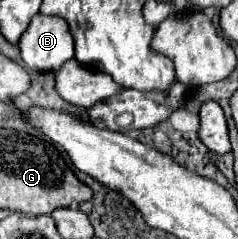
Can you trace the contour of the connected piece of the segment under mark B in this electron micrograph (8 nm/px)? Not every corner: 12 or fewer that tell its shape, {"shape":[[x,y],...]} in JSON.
{"shape":[[33,16],[19,40],[31,70],[57,72],[73,58],[69,24]]}

